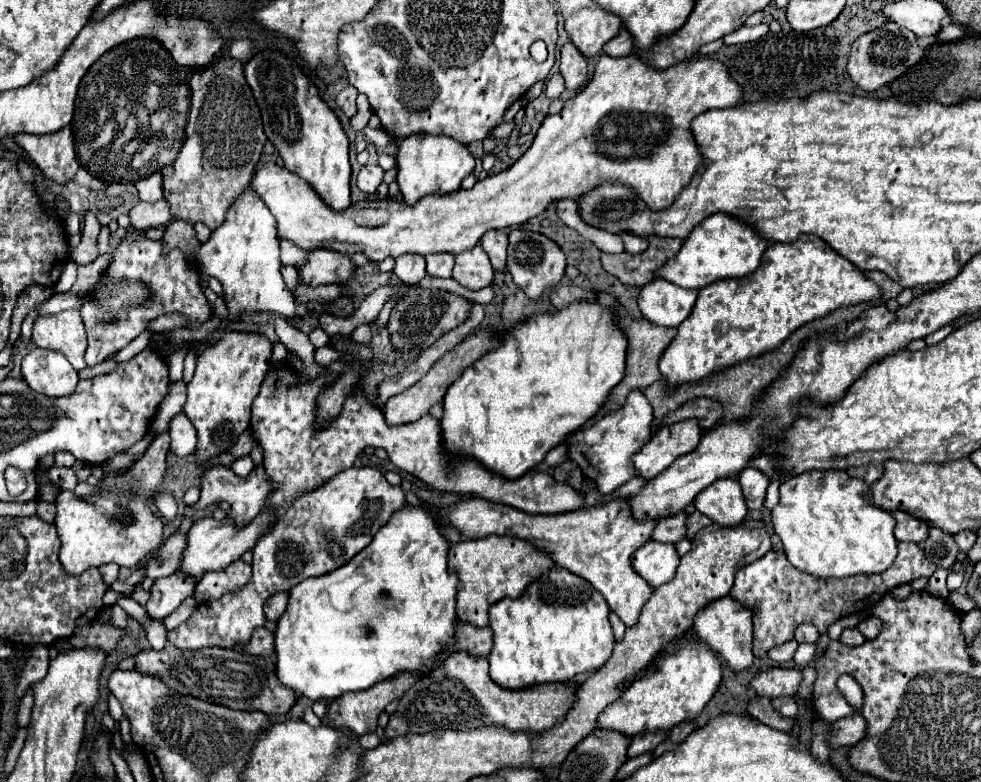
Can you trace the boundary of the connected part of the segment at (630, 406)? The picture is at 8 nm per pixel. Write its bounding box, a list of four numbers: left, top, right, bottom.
[568,390,652,494]

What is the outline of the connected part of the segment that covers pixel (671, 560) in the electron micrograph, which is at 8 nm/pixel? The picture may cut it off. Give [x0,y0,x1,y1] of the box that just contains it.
[632,542,680,588]

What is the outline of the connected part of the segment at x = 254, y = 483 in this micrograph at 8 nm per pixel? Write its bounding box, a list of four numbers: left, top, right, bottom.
[193,466,272,528]

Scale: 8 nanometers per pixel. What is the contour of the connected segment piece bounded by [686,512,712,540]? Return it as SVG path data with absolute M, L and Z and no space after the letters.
M694 512L692 516L688 516L688 524L686 524L686 538L692 540L692 538L696 536L698 530L702 530L702 528L706 528L706 526L710 526L710 524L712 524L712 520L710 520L708 516L702 516L700 512Z

